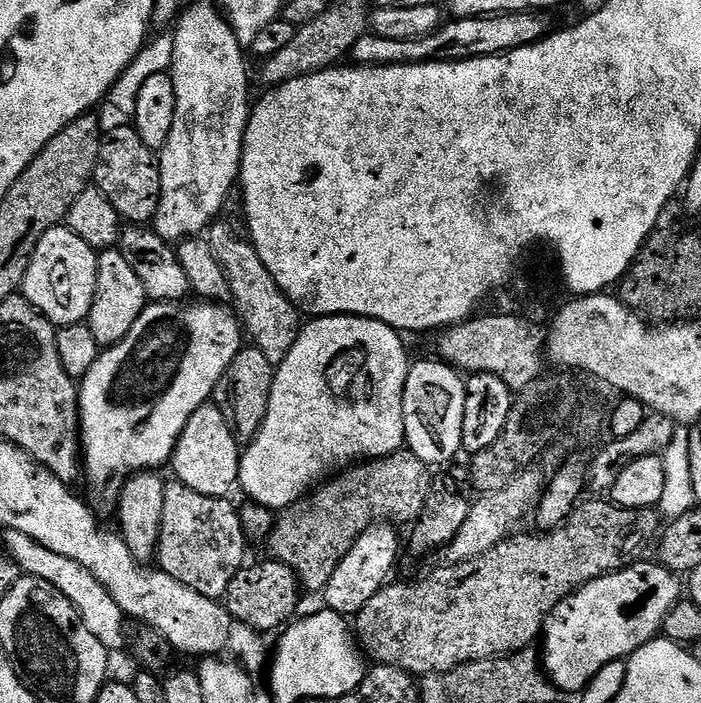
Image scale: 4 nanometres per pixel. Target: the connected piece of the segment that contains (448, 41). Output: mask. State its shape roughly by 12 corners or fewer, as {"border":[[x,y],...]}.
{"border":[[539,12],[455,18],[426,38],[365,34],[353,65],[469,60],[549,35]]}

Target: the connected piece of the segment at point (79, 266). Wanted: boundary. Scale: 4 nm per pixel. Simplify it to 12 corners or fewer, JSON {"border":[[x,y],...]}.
{"border":[[46,230],[22,295],[57,326],[87,321],[96,249]]}

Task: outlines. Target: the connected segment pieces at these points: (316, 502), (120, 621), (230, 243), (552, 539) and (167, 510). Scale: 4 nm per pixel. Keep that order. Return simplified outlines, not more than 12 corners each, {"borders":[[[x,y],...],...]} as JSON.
{"borders":[[[407,450],[276,516],[271,559],[323,593],[366,530],[420,519],[434,479]],[[5,528],[3,551],[78,610],[110,650],[126,617],[106,586],[72,558]],[[230,225],[206,239],[249,341],[273,366],[290,354],[302,313]],[[585,499],[354,617],[413,678],[533,647],[655,541],[656,508]],[[164,485],[159,571],[214,601],[246,564],[237,505]]]}

